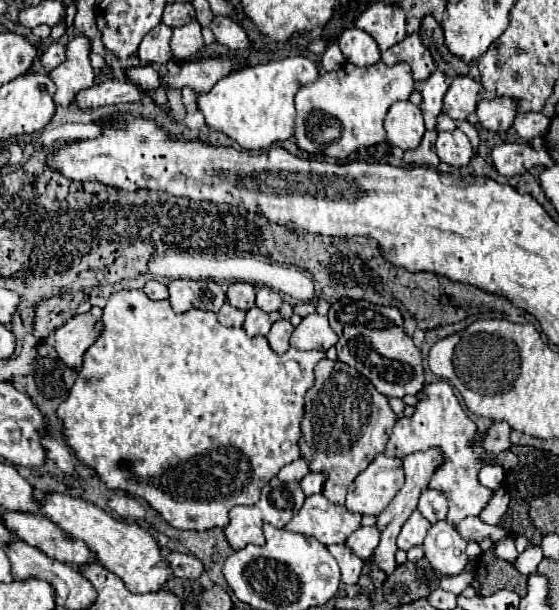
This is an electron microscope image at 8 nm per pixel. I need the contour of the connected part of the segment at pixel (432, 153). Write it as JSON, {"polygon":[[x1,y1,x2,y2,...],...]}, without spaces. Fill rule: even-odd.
{"polygon":[[425,131,421,145,413,151,405,151,405,155,403,155,405,163,437,167,439,157,437,157,437,151,435,151,435,139,437,139,437,131]]}

